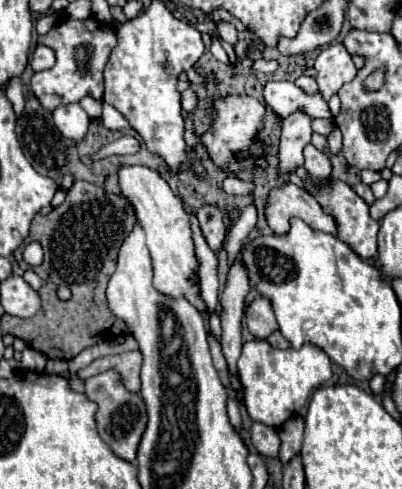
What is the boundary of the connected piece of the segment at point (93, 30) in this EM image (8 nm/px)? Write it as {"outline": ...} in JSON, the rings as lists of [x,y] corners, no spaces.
{"outline":[[[64,19],[56,23],[46,35],[42,35],[42,43],[54,49],[56,53],[56,65],[38,71],[32,77],[32,91],[38,97],[40,105],[46,111],[54,111],[58,105],[66,103],[78,103],[82,97],[92,95],[96,99],[102,97],[104,93],[104,65],[108,61],[110,51],[116,45],[116,33],[110,25],[102,25],[96,19],[84,19],[84,21],[74,21],[74,19]]]}

